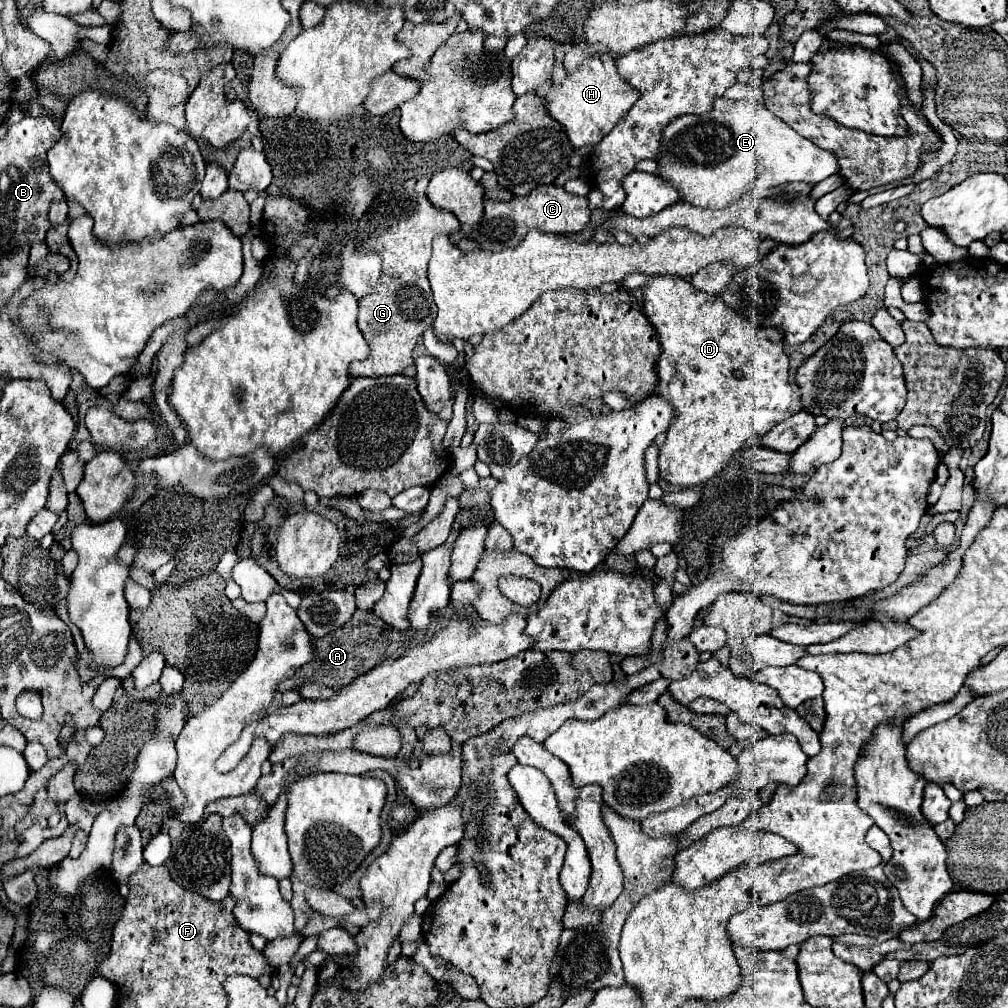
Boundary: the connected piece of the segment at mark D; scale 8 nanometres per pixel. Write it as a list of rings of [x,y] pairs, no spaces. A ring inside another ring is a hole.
[[[657,275],[653,280],[649,280],[645,286],[641,287],[644,295],[643,310],[647,314],[647,318],[651,320],[659,342],[661,342],[661,356],[657,362],[657,376],[659,382],[655,386],[655,394],[663,396],[665,400],[669,400],[675,406],[675,420],[671,422],[671,428],[667,432],[667,440],[665,444],[659,448],[659,472],[661,476],[675,484],[675,486],[697,486],[701,482],[707,482],[709,478],[713,478],[717,472],[721,472],[729,458],[739,452],[755,434],[765,434],[767,430],[771,430],[771,426],[777,426],[783,418],[789,418],[791,414],[795,414],[795,390],[793,386],[787,382],[787,372],[789,372],[789,356],[785,354],[785,346],[783,346],[783,332],[777,328],[765,328],[765,326],[757,326],[755,322],[751,322],[747,316],[735,312],[733,308],[729,308],[719,296],[715,294],[707,294],[697,290],[689,280],[685,280],[681,276],[676,275]]]

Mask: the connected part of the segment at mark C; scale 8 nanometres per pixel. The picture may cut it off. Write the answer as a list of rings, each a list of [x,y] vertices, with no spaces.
[[[543,184],[531,190],[525,198],[513,198],[509,202],[499,200],[485,200],[485,214],[483,222],[471,234],[473,240],[479,242],[483,250],[503,250],[515,248],[529,230],[537,228],[547,234],[575,234],[581,232],[591,220],[589,200],[585,196],[575,196],[565,192],[563,186]]]

